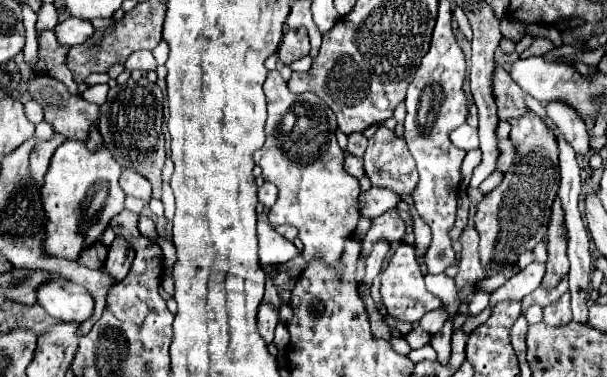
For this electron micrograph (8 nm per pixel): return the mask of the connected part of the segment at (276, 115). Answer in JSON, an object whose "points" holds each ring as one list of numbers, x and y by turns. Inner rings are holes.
{"points":[[277,70,267,74,267,80,263,82,263,90,267,96,267,112,269,112,269,118,265,124,267,140,265,140,265,146,253,154,253,160,257,166,263,168,263,178,273,182,279,188,279,198,273,204,273,208,269,210,269,222,271,224,289,224,299,230,299,240,305,246,305,252,303,252,305,260,323,256,329,266,341,268,339,258,343,252,343,238,351,236,359,222,357,198,361,194,361,188,359,188,359,180,351,178,351,174,347,174,343,170,343,150,339,148,339,144,335,140,335,130,337,130,335,114,315,94,289,92,287,82,281,78,281,74],[289,112,295,114,295,122,293,122,291,130,285,130,283,122]]}

